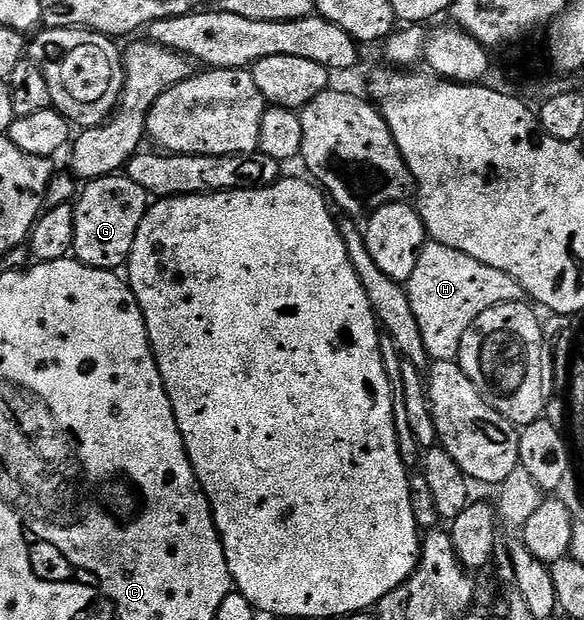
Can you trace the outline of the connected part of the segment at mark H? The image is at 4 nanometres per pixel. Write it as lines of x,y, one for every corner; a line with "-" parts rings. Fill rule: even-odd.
432,242
423,246
419,262
415,262
415,270
407,282
407,291
411,310
415,310
415,322
419,322
419,334
423,334
423,346
430,361
457,360
463,334
471,330
471,322
475,322
475,318
479,318
483,310
491,310
500,304
516,304
523,296
519,282
515,282
511,274
503,274
503,270
495,270
495,266
478,262
476,258
471,258
471,254
463,254
463,250
451,250
451,246

